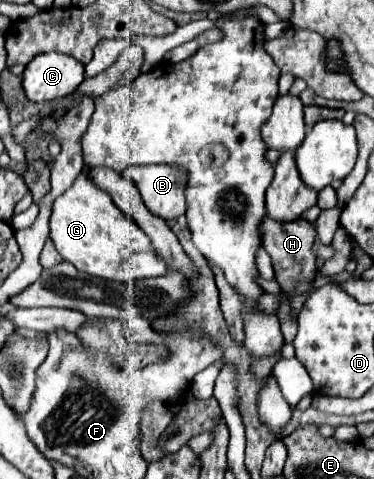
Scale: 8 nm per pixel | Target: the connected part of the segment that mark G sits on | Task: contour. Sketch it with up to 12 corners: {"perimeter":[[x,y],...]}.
{"perimeter":[[87,174],[53,202],[49,238],[83,274],[167,274],[147,234]]}

